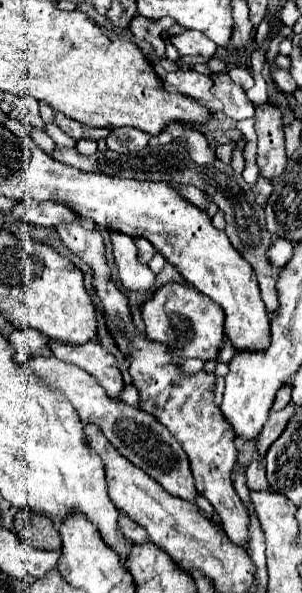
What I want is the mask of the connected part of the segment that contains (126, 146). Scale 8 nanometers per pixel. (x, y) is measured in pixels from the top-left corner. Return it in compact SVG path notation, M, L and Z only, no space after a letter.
M115 127L107 137L107 147L115 153L133 153L147 145L149 133L143 133L133 127Z

